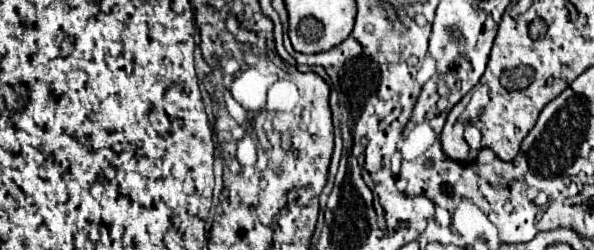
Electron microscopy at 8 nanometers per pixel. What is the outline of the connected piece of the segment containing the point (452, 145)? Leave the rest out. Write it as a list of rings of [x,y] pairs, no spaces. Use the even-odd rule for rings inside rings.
[[[468,93],[453,107],[453,111],[449,113],[447,123],[445,123],[440,135],[440,142],[445,155],[464,163],[473,162],[478,156],[478,151],[471,149],[464,139],[463,129],[465,124],[459,123],[459,116],[463,113],[463,109],[467,107],[470,98],[471,93]]]

